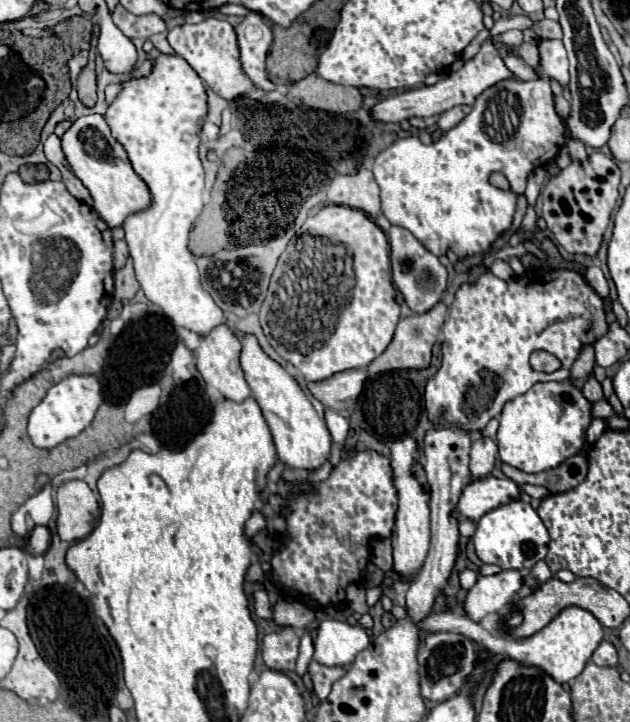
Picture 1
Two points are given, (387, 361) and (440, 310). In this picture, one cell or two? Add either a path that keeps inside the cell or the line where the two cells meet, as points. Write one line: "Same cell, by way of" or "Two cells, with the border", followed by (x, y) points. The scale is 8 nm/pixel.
Same cell, by way of (427, 325)

